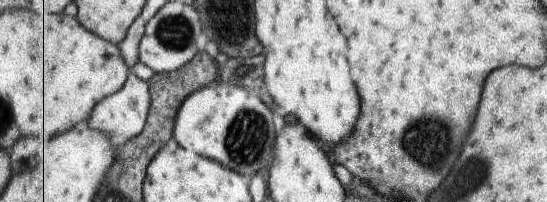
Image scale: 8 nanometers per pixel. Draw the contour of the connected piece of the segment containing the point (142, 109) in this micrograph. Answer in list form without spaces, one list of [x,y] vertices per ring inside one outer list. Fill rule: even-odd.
[[[134,73],[130,74],[123,89],[118,90],[111,97],[104,98],[95,108],[95,113],[88,118],[85,125],[91,129],[102,131],[110,139],[115,140],[115,144],[122,145],[137,138],[147,126],[150,113],[150,83],[137,78]]]

